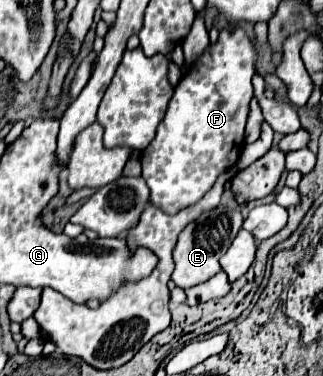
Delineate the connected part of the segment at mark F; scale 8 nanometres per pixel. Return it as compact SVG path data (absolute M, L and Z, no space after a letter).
M224 27L214 45L210 45L204 55L196 59L190 71L180 79L170 99L168 111L156 129L154 141L142 151L142 177L150 187L150 197L156 207L164 213L176 213L192 203L196 203L212 183L218 179L220 171L236 165L244 149L244 125L248 117L248 105L252 101L252 77L256 75L256 45L248 39L240 27Z

